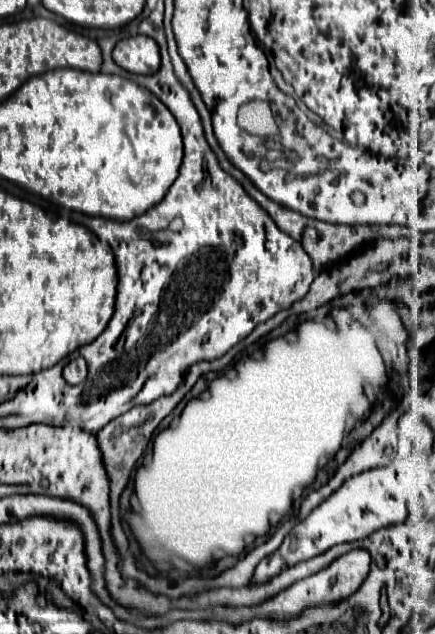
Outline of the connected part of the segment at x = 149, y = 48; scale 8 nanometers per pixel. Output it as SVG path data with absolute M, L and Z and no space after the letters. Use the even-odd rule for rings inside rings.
M143 34L117 42L113 60L117 62L117 66L131 74L153 74L159 70L161 64L157 42Z

